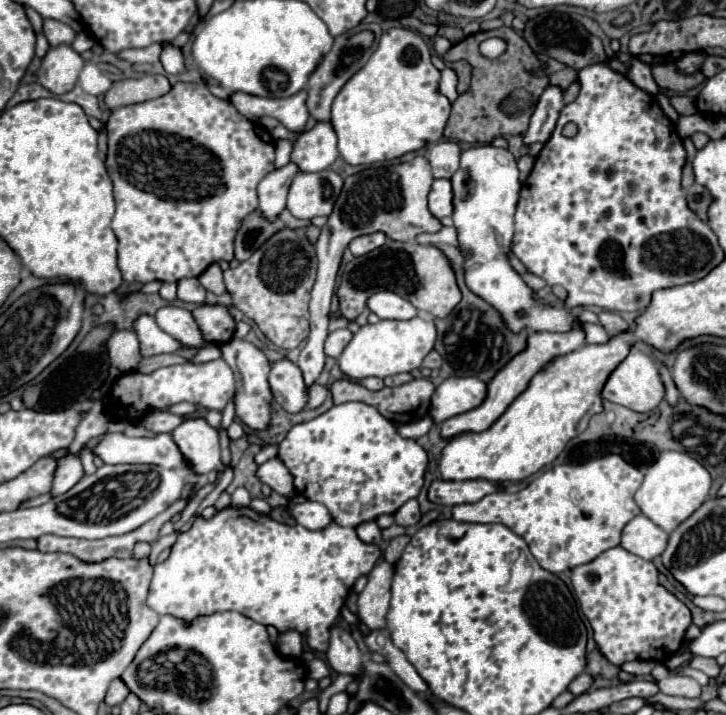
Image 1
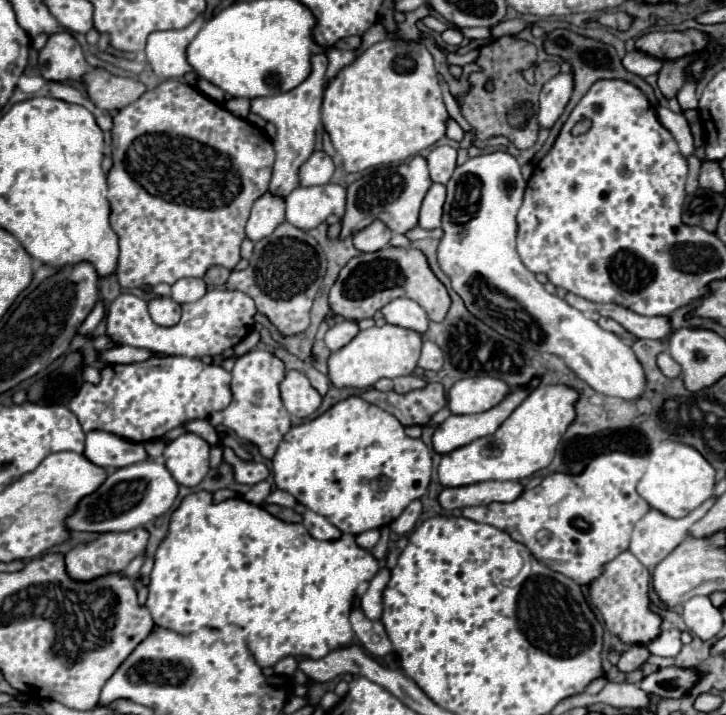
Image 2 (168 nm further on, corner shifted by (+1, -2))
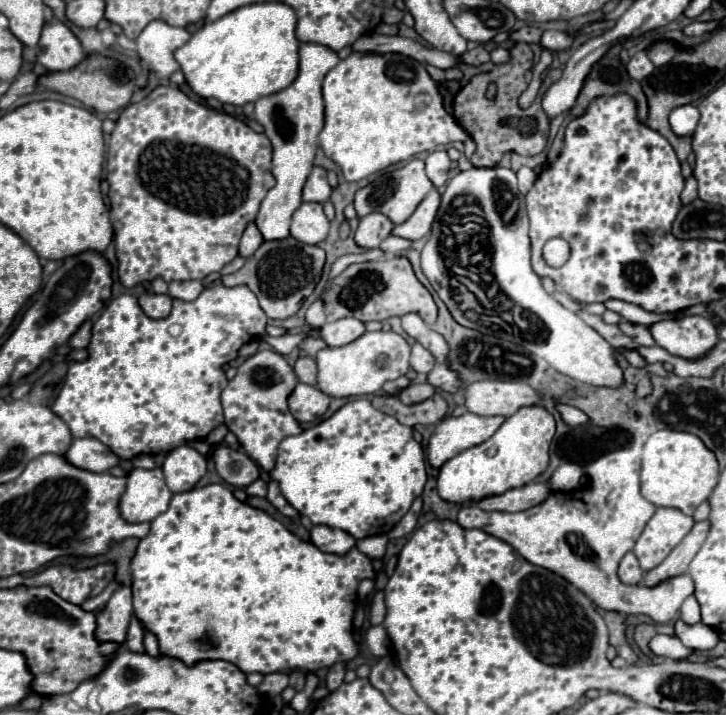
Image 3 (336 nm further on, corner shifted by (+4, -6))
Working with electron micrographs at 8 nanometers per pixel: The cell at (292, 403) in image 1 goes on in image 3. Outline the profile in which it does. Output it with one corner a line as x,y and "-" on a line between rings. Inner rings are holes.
299,382
289,396
289,410
299,422
315,422
319,416
323,416
329,408
331,398
323,394
315,386
307,386

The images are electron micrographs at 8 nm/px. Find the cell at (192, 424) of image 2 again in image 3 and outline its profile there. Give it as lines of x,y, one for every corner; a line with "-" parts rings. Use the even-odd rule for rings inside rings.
217,446
213,460
219,476
231,486
247,488
259,478
259,466
247,454
241,454
229,446

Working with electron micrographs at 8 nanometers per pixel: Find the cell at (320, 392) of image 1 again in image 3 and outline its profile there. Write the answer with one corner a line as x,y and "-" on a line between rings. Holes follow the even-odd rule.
299,356
297,362
295,362
295,366
293,366
293,370
295,370
299,382
311,384
311,386
317,382
317,364
315,364
313,358

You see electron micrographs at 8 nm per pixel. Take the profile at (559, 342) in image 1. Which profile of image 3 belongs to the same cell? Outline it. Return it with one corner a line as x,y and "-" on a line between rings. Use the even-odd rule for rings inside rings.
471,412
441,420
429,438
427,446
429,464
433,468
441,468
455,454
485,442
495,434
503,420
505,420
503,416
479,416

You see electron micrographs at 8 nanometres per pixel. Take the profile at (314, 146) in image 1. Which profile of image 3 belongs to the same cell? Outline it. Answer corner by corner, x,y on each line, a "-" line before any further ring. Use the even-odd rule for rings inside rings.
313,168
303,188
303,202
325,202
329,196
331,196
331,186
325,178
325,170

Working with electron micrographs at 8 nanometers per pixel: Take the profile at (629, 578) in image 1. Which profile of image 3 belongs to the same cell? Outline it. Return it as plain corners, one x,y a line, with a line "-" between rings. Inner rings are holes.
627,552
619,564
619,578
623,584
639,584
643,580
643,570
633,552

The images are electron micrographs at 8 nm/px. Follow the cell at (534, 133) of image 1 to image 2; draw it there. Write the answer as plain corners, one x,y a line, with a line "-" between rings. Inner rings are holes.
558,74
550,82
544,84
540,92
540,112
538,112
538,124
540,128
552,128
554,122
564,112
564,106
570,100
574,88
572,74

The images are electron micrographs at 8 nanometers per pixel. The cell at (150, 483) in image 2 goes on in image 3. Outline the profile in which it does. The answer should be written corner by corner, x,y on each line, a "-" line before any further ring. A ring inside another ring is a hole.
135,468
127,476
127,490
121,496
121,516
127,522
151,522
167,510
171,496
161,468

